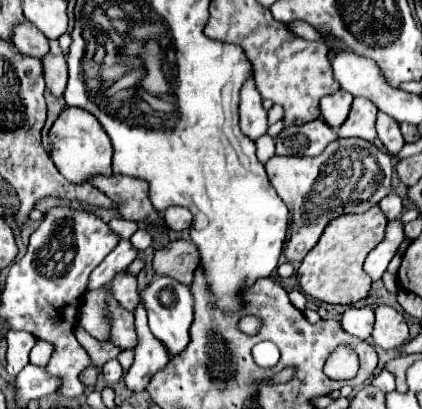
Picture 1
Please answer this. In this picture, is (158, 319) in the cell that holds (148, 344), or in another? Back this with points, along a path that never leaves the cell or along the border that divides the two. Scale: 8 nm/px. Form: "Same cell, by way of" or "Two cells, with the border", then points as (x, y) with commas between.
Two cells, with the border (141, 302), (147, 311), (148, 325), (153, 336), (167, 347), (168, 353), (172, 357)

